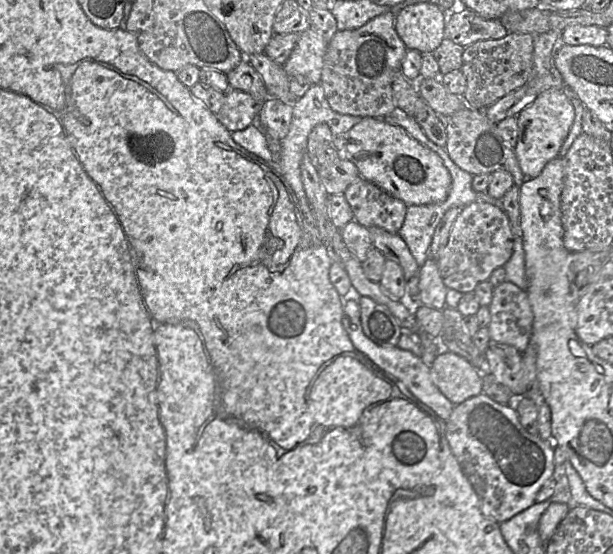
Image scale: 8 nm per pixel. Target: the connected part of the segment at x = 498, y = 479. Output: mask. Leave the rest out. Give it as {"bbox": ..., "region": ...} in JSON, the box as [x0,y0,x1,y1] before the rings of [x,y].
{"bbox":[445,393,553,523],"region":[[[481,393],[454,406],[445,425],[445,435],[451,452],[476,491],[482,513],[497,523],[502,523],[532,506],[540,488],[553,476],[553,441],[546,441],[538,435],[528,433],[521,425],[513,404],[499,404]]]}

